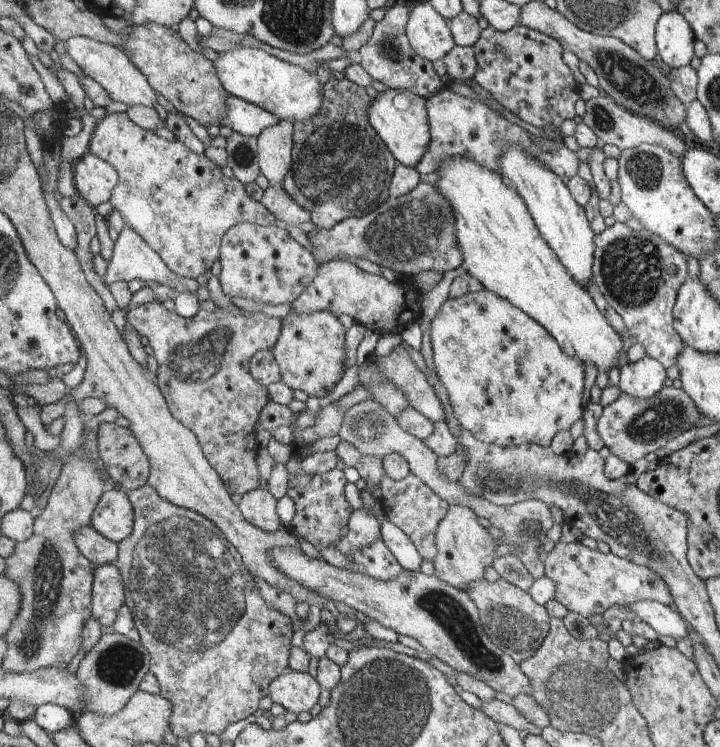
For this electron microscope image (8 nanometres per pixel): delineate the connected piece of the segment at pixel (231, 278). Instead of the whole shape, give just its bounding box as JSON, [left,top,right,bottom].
[219,223,323,304]

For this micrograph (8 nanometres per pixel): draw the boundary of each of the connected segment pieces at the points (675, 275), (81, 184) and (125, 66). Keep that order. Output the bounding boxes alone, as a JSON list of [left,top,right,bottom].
[[592,222,688,369],[73,153,119,207],[65,37,157,108]]

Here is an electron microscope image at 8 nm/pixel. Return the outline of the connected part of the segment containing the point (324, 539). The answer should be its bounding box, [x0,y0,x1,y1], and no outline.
[286,469,354,550]

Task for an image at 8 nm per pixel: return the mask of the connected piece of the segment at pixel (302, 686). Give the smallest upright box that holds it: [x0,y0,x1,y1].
[270,670,320,714]

